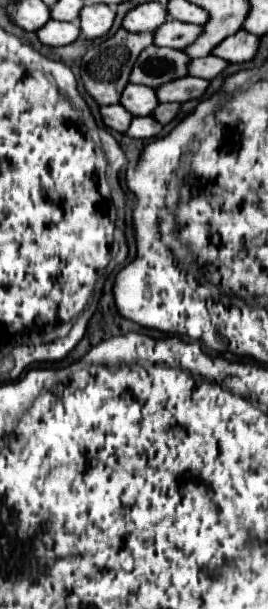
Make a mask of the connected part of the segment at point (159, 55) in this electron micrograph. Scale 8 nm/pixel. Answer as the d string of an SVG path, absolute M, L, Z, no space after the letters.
M148 46L138 56L138 60L130 72L130 82L158 88L160 84L186 76L188 60L190 58L186 58L186 54L182 54L180 50Z

